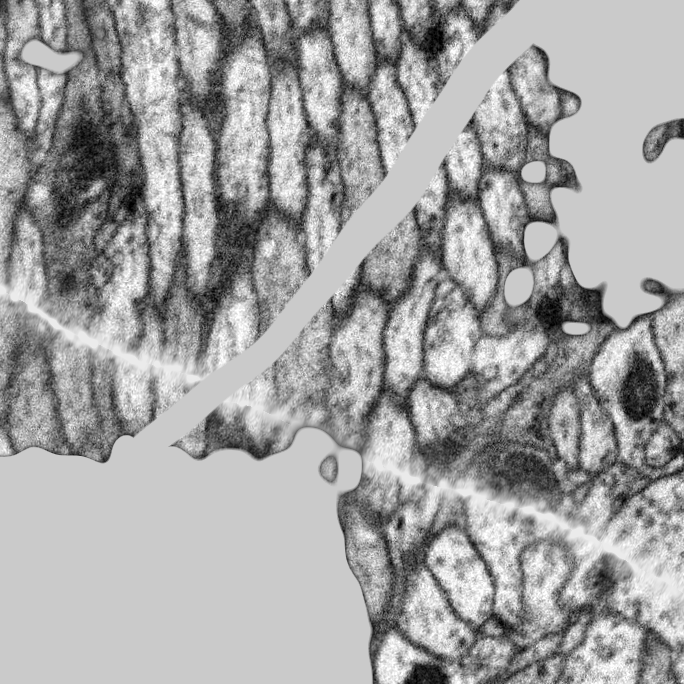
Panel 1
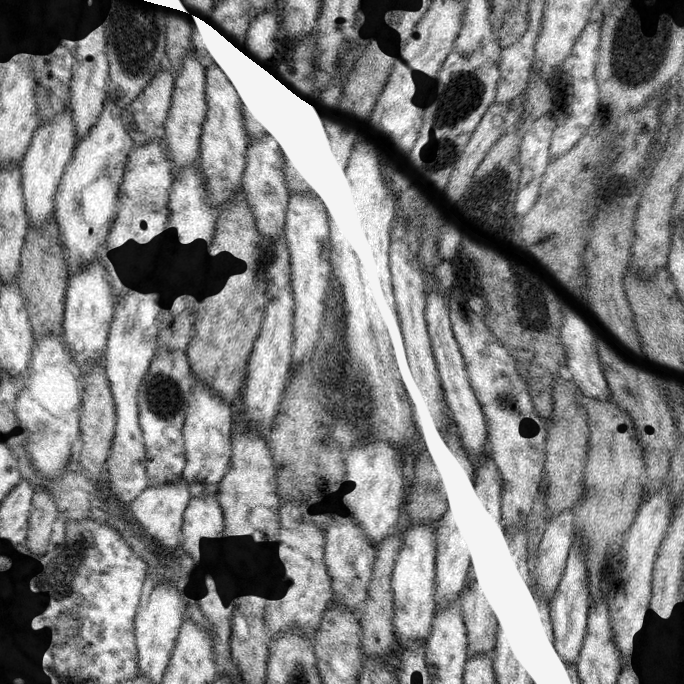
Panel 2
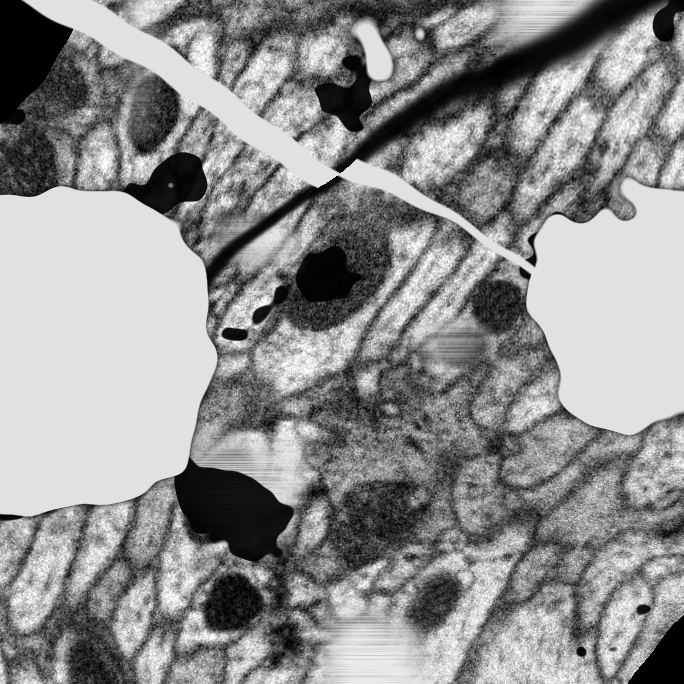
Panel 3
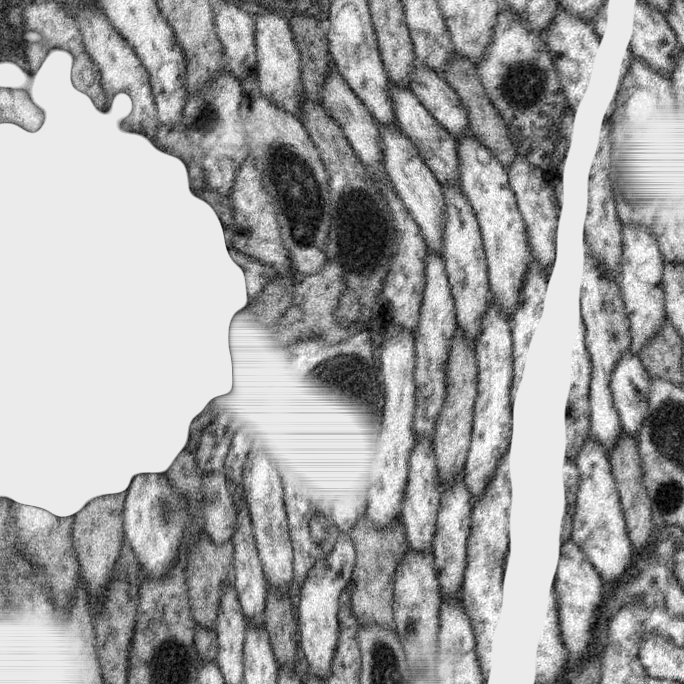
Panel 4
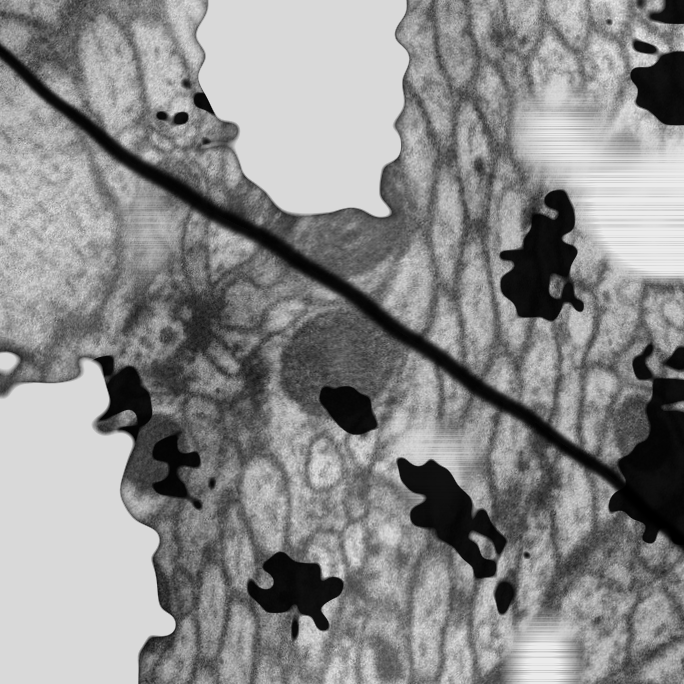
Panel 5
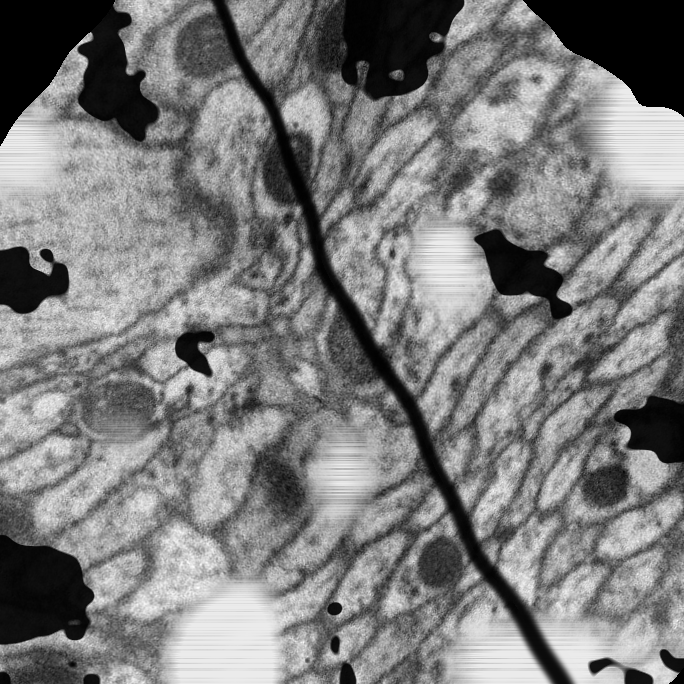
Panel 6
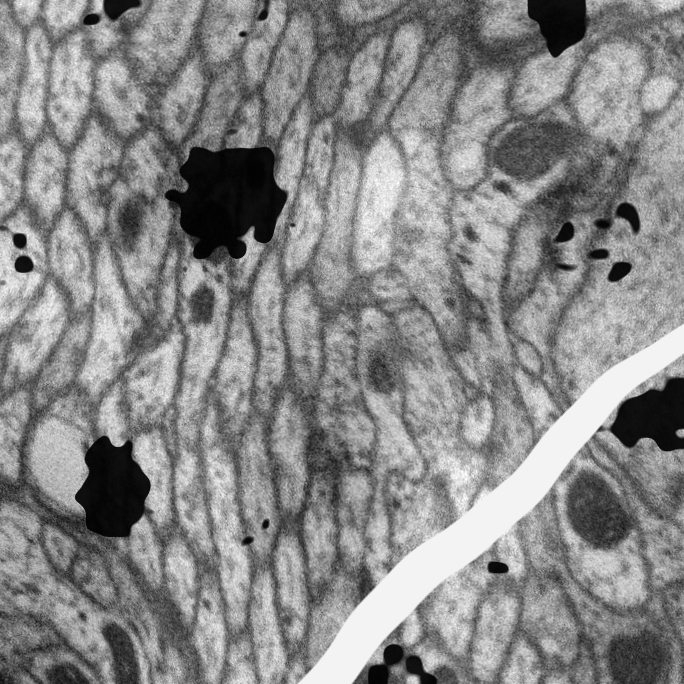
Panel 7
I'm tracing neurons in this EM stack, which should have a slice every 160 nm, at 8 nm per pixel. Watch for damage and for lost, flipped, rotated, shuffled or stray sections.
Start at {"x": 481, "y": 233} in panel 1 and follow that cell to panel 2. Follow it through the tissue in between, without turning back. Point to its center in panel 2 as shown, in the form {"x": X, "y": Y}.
{"x": 129, "y": 350}

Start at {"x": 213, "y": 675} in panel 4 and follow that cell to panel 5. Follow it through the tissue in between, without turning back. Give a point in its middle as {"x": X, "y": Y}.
{"x": 175, "y": 673}

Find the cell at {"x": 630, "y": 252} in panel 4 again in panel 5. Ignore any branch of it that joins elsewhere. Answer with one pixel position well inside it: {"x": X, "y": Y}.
{"x": 618, "y": 292}

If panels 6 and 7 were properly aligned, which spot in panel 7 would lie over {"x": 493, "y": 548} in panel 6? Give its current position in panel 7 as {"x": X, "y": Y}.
{"x": 154, "y": 304}

